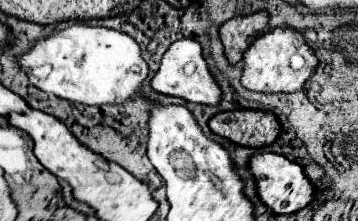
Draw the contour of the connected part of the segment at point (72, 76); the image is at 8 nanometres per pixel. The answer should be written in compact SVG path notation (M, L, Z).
M73 24L39 40L19 64L29 74L33 86L85 106L125 104L141 94L141 84L149 76L149 66L141 58L141 48L129 34L85 24Z

